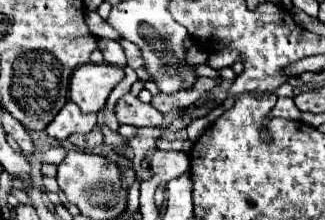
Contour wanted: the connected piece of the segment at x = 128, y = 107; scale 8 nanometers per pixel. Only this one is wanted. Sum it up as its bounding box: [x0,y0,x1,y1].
[115,93,163,127]

